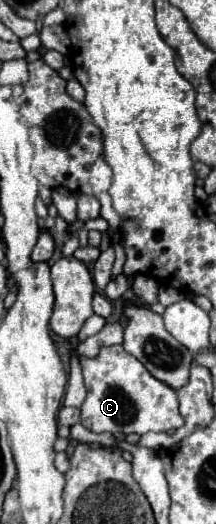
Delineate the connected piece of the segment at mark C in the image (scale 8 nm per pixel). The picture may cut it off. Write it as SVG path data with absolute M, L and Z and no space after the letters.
M121 345L103 347L99 357L87 359L79 357L87 387L87 399L81 407L81 425L95 433L149 433L149 431L175 431L183 427L183 417L179 413L177 391L167 383L155 379L141 361L127 353Z

